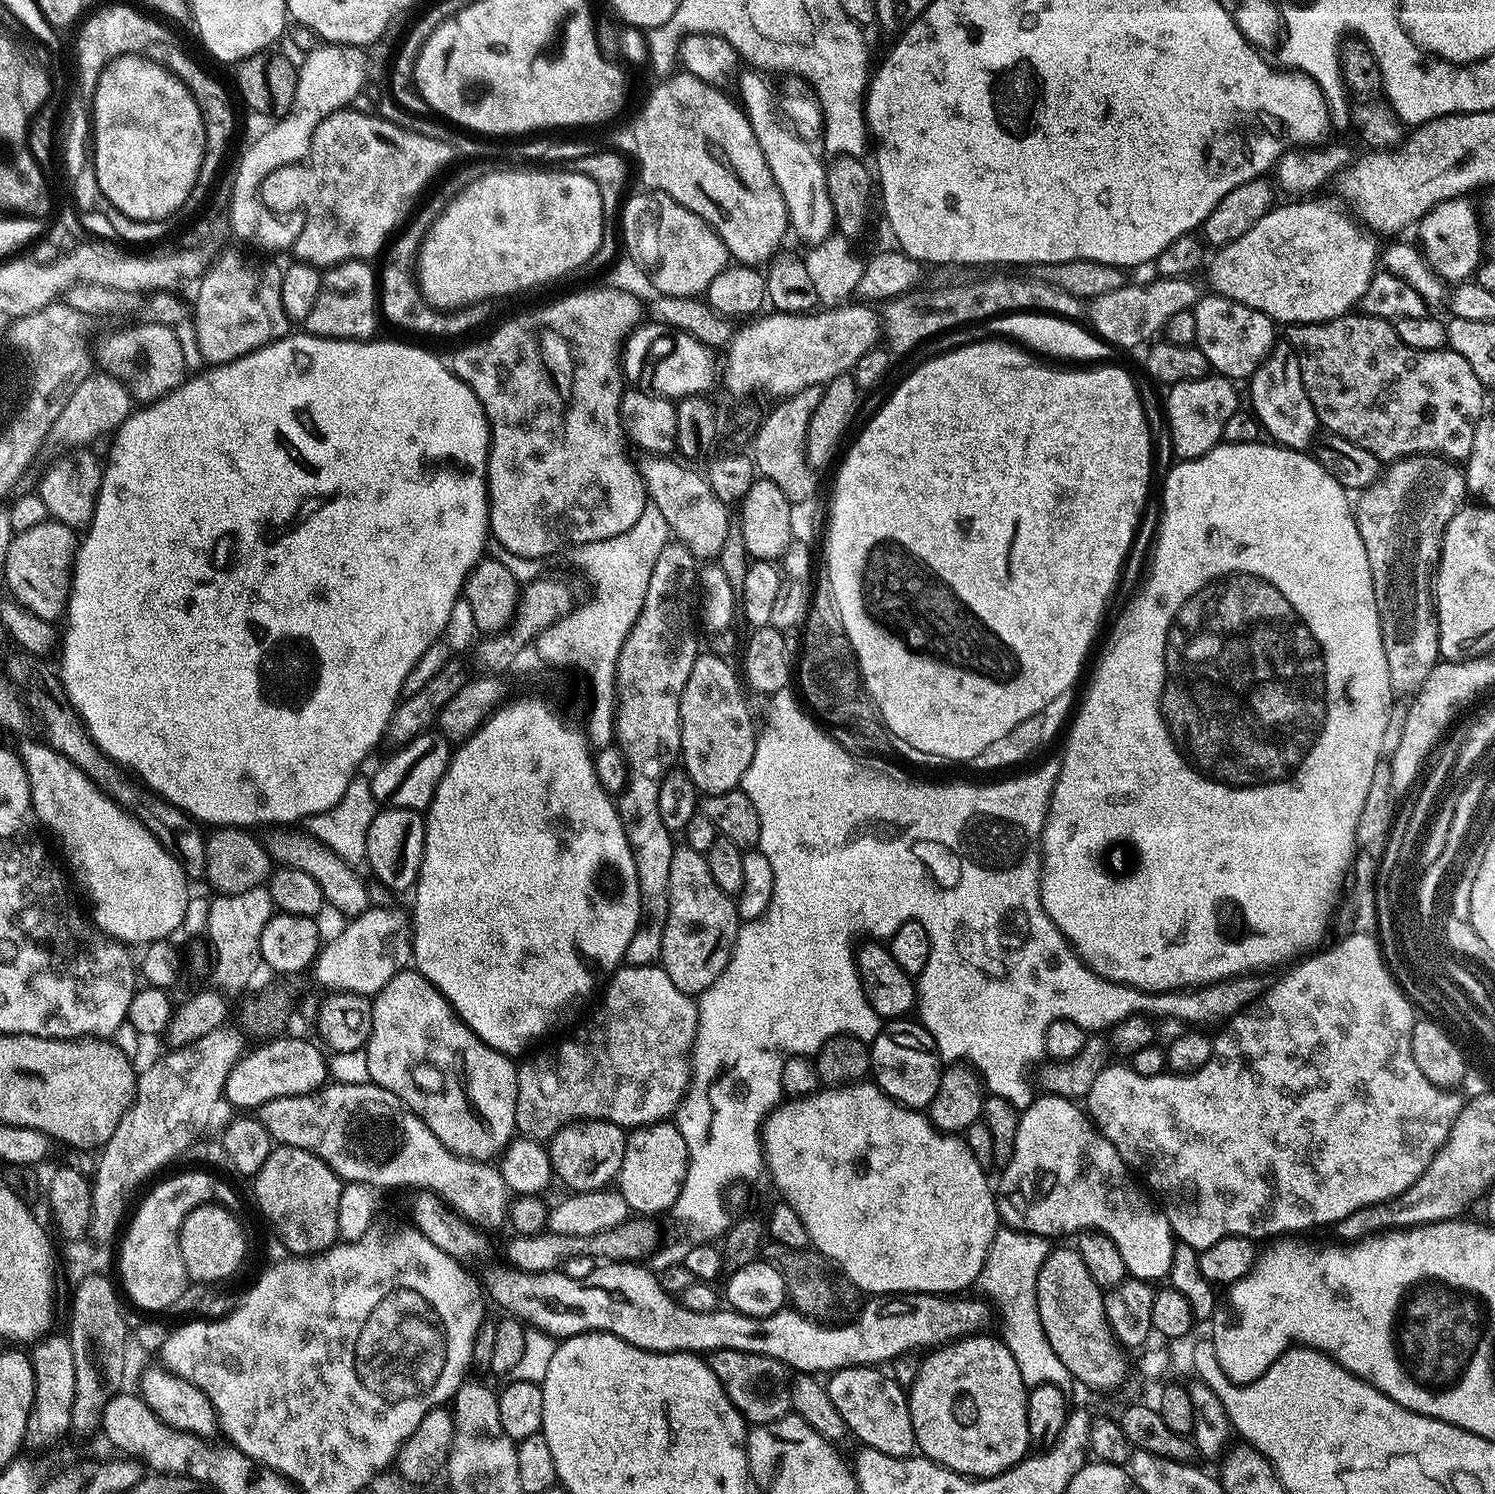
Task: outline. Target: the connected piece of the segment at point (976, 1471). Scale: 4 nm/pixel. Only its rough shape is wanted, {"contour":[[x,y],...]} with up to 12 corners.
{"contour":[[973,1334],[907,1389],[917,1449],[969,1478],[1029,1455],[1014,1354]]}

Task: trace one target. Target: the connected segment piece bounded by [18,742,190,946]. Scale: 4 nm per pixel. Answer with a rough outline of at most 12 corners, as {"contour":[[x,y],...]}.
{"contour":[[47,742],[19,745],[56,832],[125,946],[179,933],[190,878]]}

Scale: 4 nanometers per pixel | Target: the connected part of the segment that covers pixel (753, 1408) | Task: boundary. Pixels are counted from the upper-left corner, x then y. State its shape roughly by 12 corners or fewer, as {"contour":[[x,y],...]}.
{"contour":[[742,1350],[707,1357],[749,1425],[792,1412],[789,1369]]}

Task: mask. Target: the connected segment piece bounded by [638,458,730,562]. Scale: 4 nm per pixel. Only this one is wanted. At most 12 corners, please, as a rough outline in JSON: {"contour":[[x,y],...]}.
{"contour":[[674,458],[638,467],[669,533],[719,557],[729,505]]}

